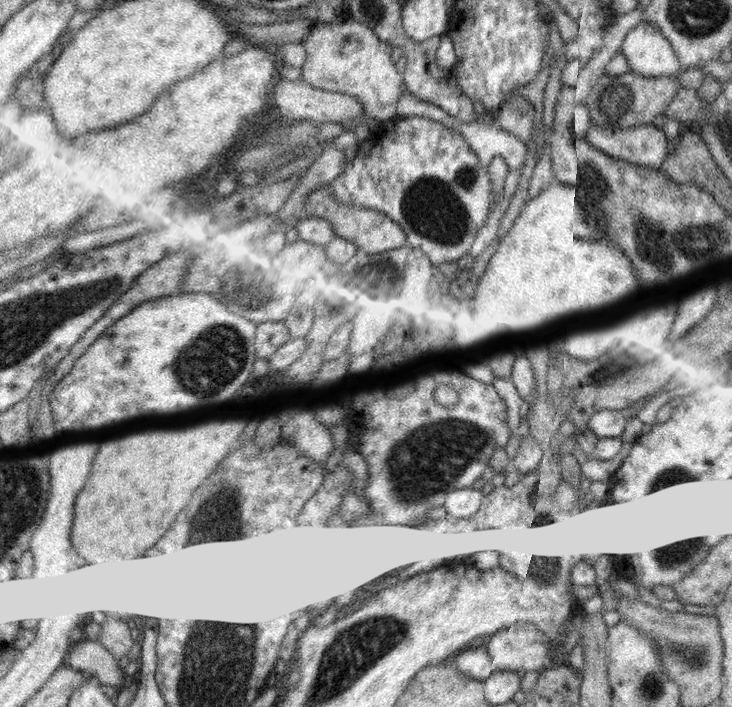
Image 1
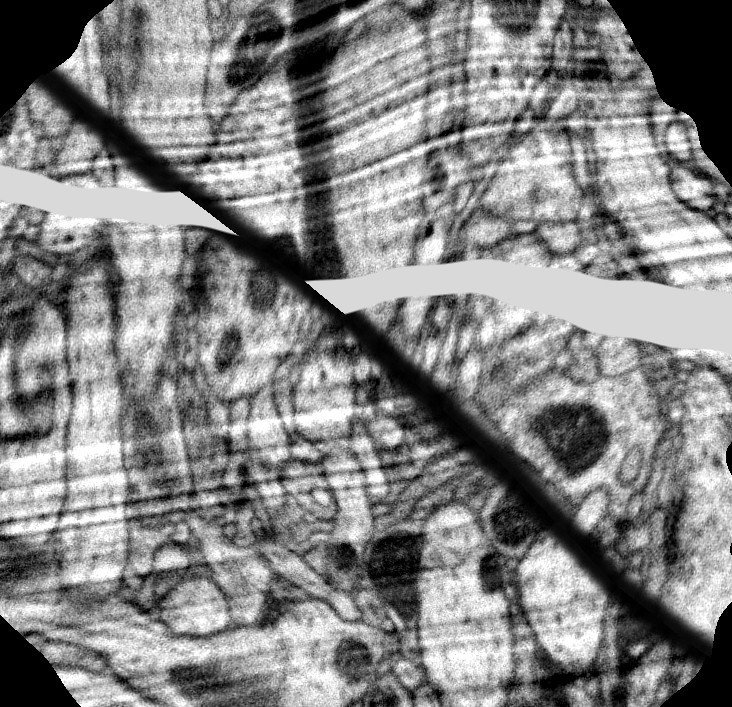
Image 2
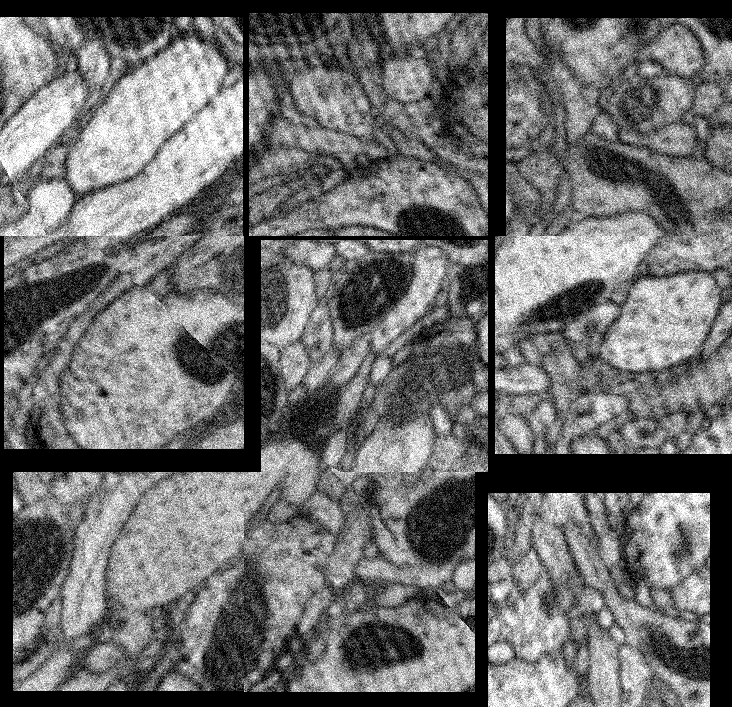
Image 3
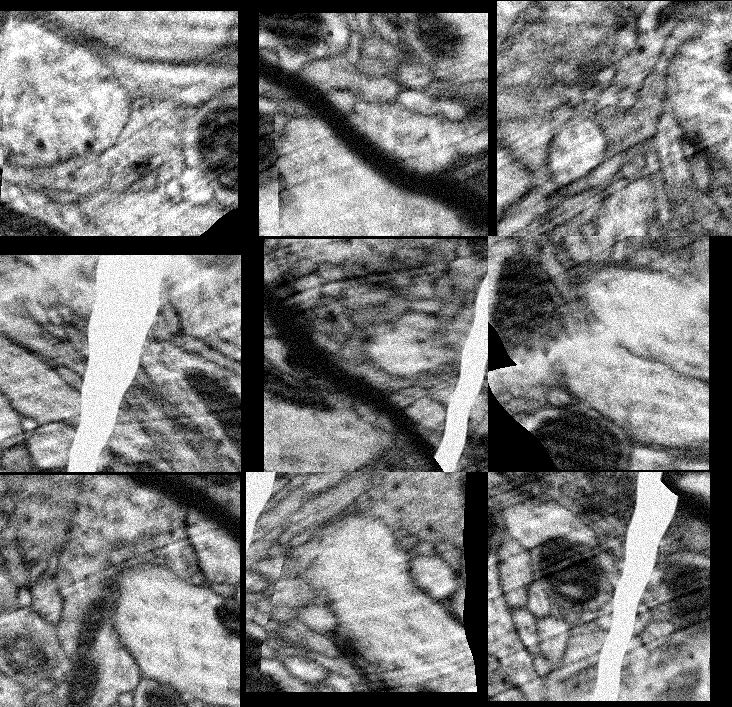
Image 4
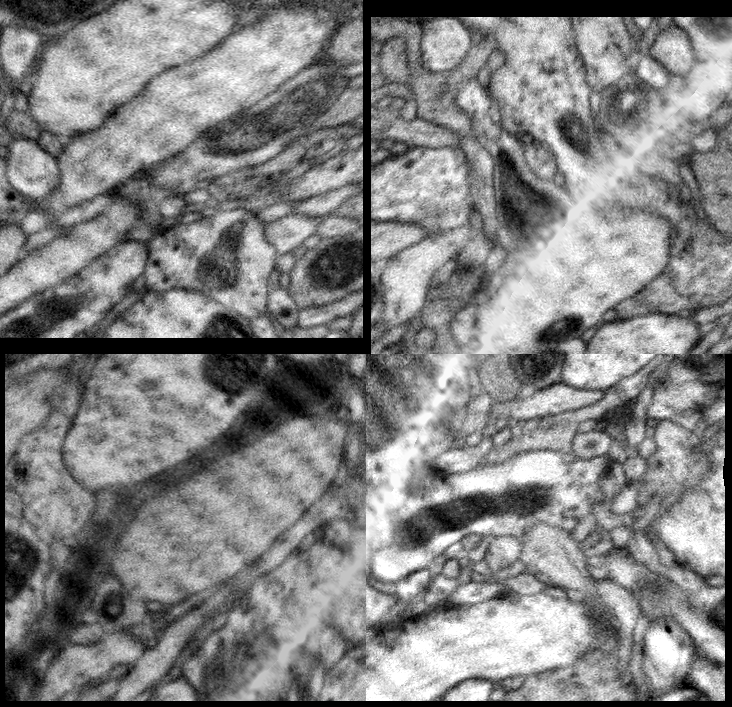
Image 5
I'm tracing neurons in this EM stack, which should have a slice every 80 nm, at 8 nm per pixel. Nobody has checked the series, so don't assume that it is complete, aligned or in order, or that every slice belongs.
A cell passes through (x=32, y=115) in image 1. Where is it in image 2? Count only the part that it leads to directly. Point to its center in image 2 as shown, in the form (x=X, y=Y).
(x=71, y=225)

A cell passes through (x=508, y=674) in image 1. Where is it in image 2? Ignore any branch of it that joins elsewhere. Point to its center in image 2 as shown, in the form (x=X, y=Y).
(x=695, y=191)

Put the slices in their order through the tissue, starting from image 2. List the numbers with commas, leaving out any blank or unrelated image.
2, 5, 4, 3, 1

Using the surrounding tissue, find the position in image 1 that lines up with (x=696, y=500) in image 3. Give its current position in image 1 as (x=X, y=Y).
(x=686, y=452)

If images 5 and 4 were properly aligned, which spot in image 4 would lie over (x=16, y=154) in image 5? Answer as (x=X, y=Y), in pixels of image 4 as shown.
(x=49, y=455)

